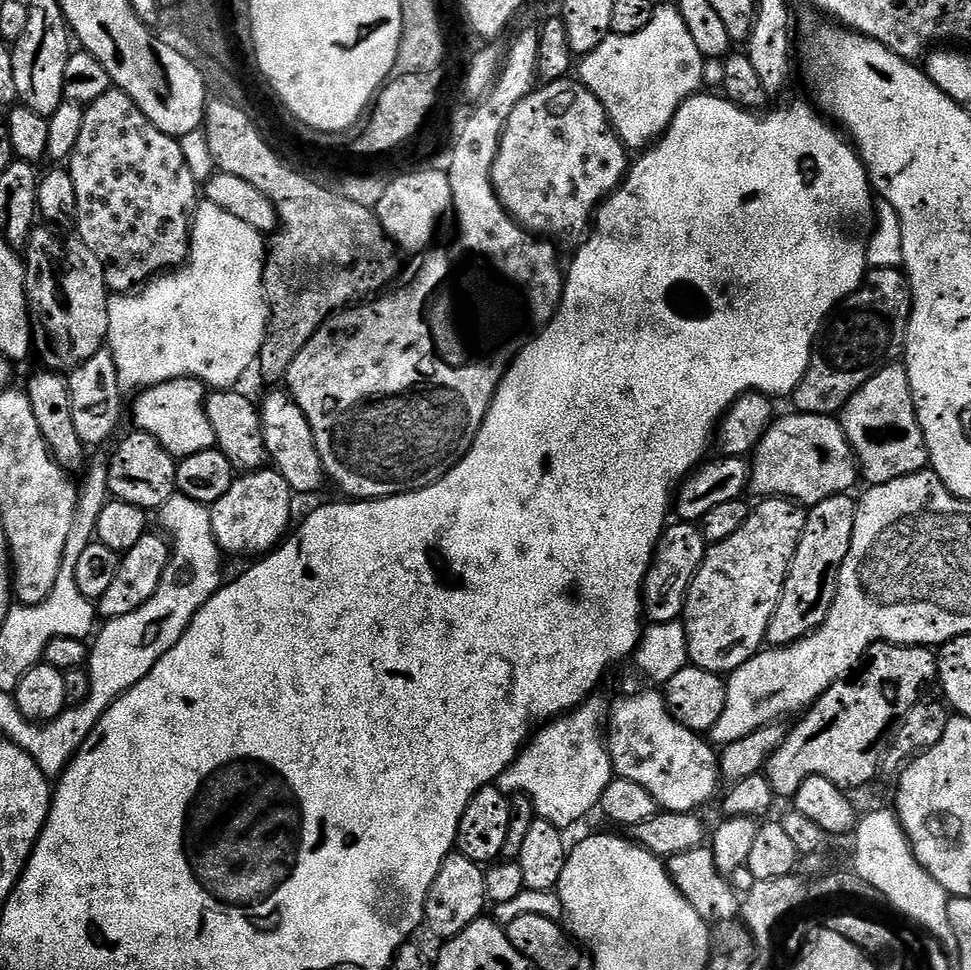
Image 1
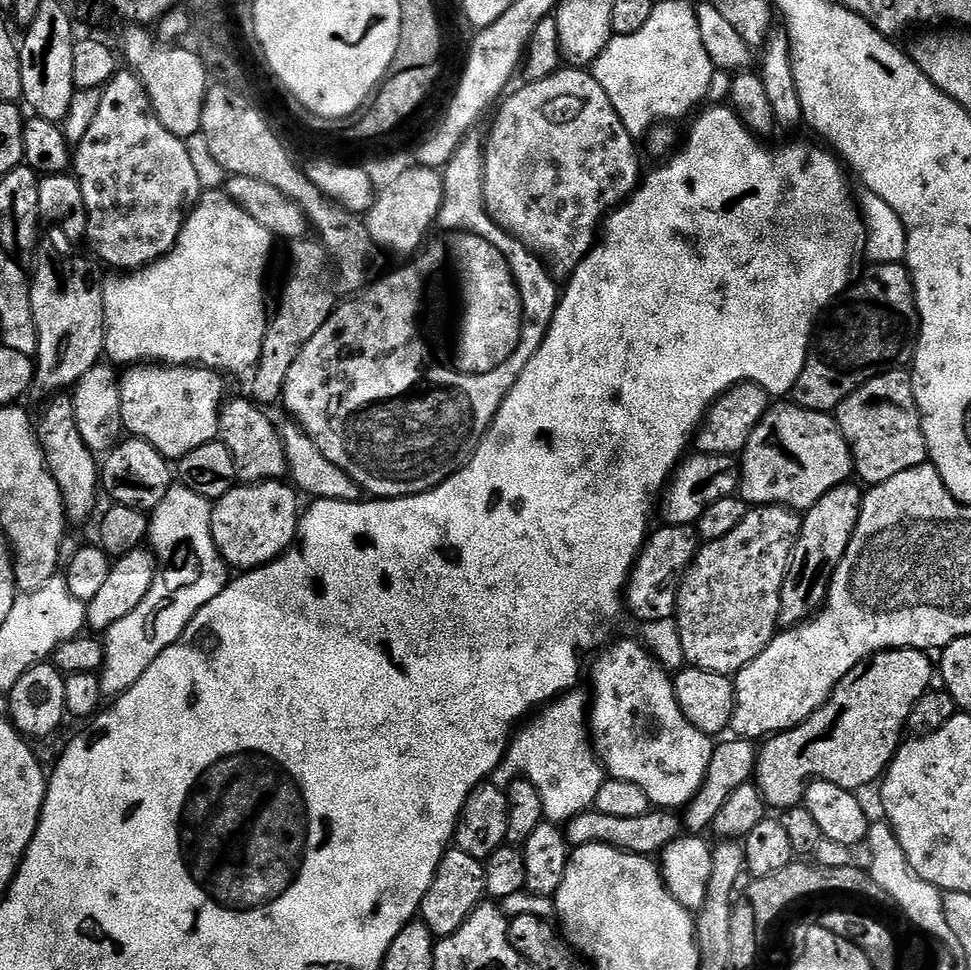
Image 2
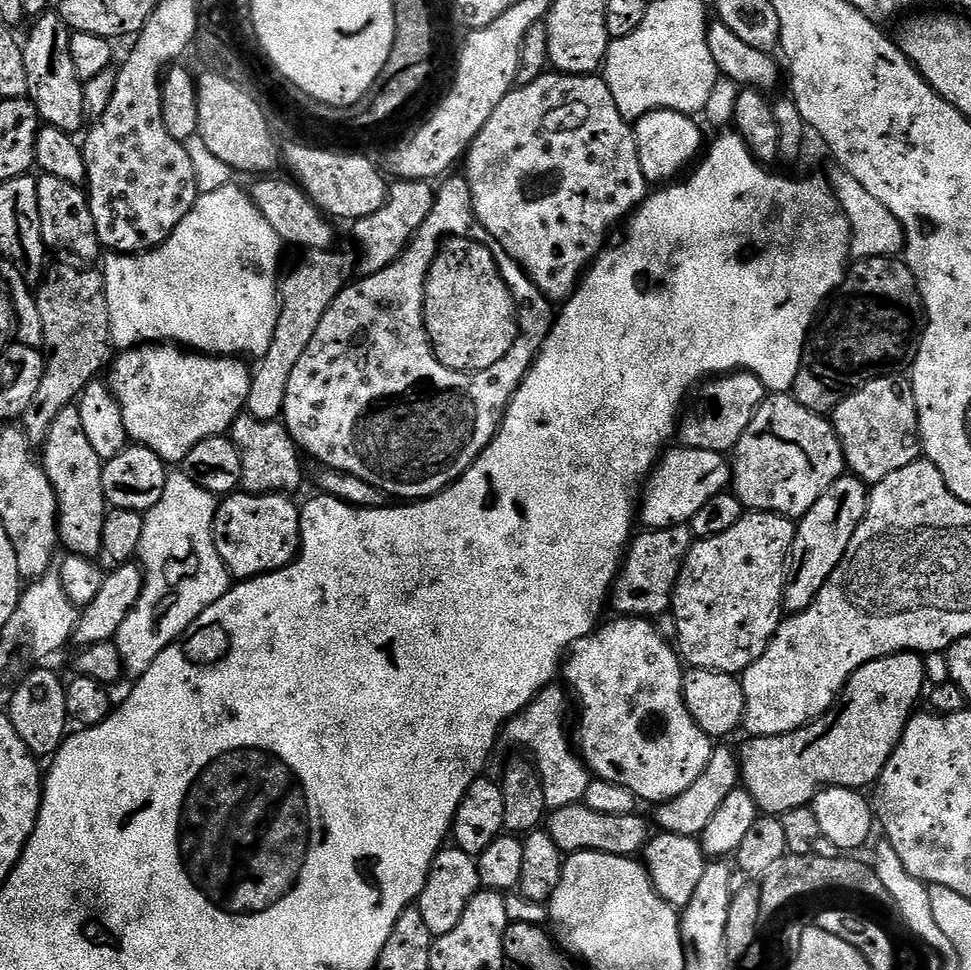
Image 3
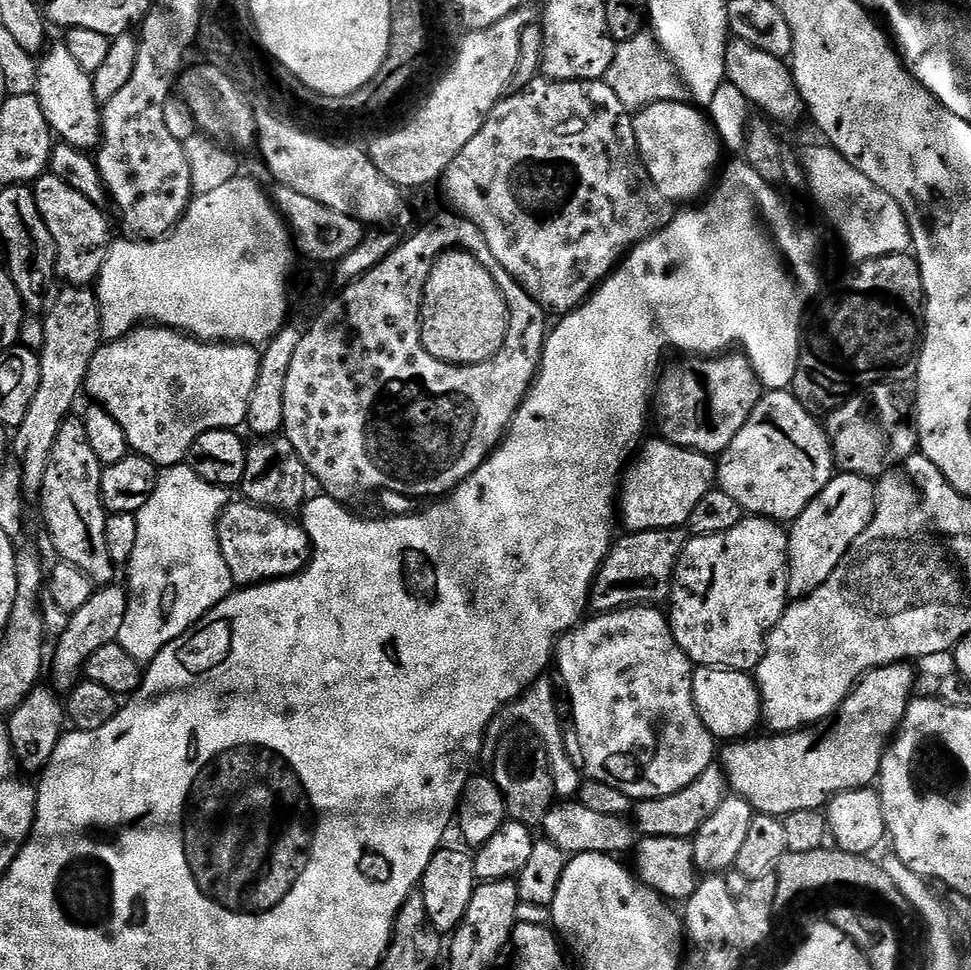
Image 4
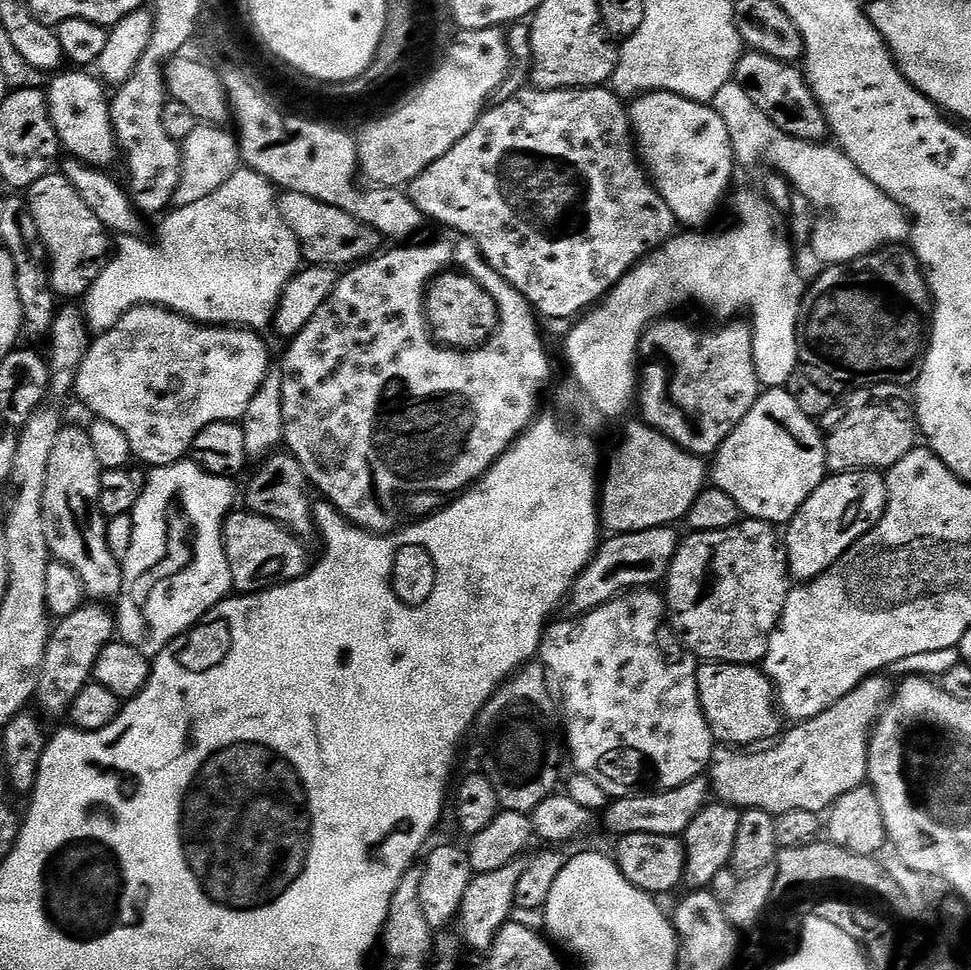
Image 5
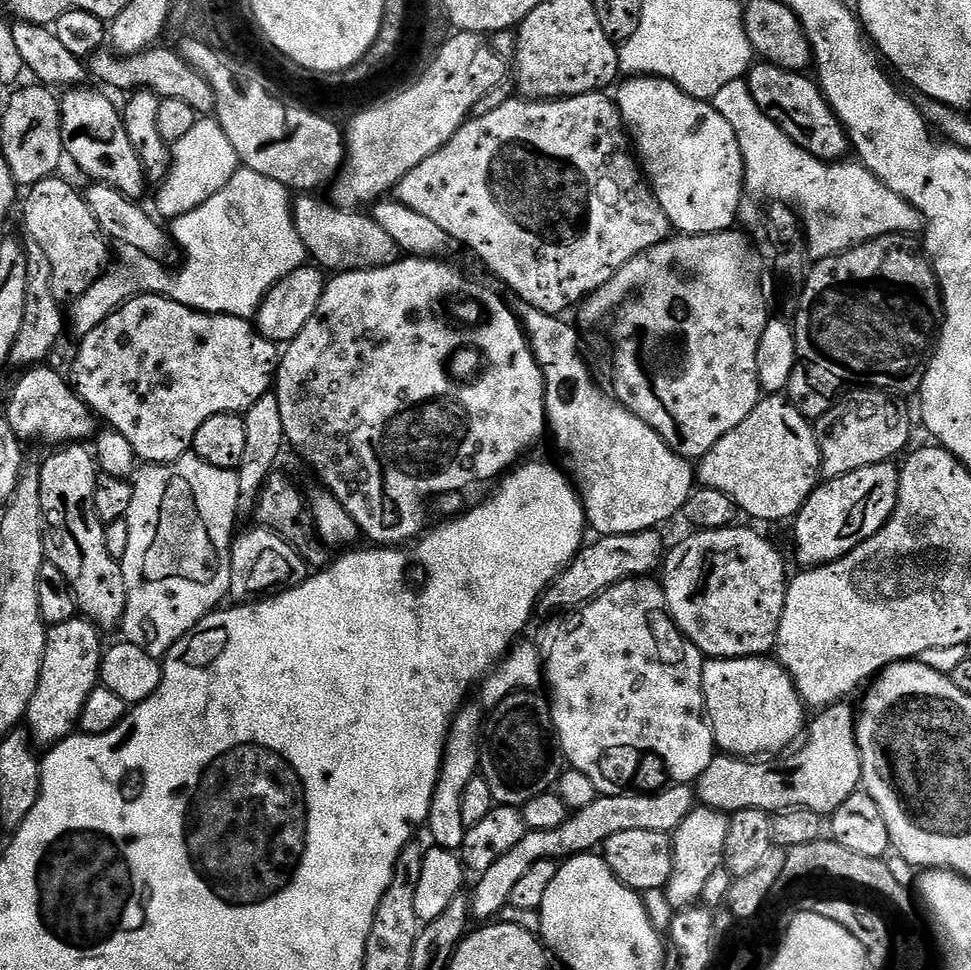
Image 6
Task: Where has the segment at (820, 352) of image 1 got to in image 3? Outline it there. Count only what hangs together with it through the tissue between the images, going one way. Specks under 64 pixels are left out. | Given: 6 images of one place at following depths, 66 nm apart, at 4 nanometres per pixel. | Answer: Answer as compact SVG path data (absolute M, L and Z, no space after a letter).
M890 256L857 259L849 267L840 287L836 289L834 299L819 313L811 329L808 342L804 345L800 369L790 389L791 395L812 412L831 413L836 407L836 396L844 396L843 388L849 388L851 384L862 387L880 376L896 376L903 373L900 372L903 368L904 371L911 369L920 349L921 335L920 291L907 263L903 259Z

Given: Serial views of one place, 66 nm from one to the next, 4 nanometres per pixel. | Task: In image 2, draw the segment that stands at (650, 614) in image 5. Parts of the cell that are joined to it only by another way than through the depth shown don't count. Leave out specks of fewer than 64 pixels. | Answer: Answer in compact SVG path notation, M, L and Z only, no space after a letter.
M639 639L618 640L609 643L595 657L596 665L592 668L590 731L596 757L611 779L634 782L634 786L639 786L645 792L649 805L660 810L683 809L704 785L714 747L713 737L695 728L686 714L682 714L669 669L663 668Z

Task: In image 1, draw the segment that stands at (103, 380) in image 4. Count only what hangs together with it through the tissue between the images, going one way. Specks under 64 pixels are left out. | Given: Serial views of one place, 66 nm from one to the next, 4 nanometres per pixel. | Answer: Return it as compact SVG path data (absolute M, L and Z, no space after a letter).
M187 376L181 380L171 380L145 388L131 401L132 420L137 429L150 434L172 456L183 458L198 454L202 450L216 447L214 426L206 414L206 385L201 380L192 380Z

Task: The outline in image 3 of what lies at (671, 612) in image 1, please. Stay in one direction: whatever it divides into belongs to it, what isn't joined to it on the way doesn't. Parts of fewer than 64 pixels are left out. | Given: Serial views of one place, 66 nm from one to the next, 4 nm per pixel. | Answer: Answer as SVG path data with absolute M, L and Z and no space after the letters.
M688 524L673 528L644 530L629 543L624 563L616 574L610 593L610 608L621 617L659 618L671 609L672 595L680 577L686 554L692 549L694 537Z

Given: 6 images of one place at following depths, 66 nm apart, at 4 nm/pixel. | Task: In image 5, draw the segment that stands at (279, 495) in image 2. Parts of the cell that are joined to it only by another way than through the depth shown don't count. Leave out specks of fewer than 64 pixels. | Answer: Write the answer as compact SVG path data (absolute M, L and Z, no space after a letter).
M251 510L243 511L233 511L224 521L224 549L230 562L232 586L237 593L265 592L268 588L294 582L308 573L308 552L293 533L270 518L262 518Z

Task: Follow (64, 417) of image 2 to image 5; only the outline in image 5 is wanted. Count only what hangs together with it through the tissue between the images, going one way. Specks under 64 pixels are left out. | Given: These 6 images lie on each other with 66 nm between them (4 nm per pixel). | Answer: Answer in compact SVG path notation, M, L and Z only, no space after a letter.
M61 428L54 450L50 450L50 467L46 470L46 490L42 494L42 518L46 526L46 542L50 546L53 557L62 561L78 574L85 593L93 601L109 602L119 597L124 588L124 570L122 562L110 554L110 546L106 542L108 525L102 509L100 509L100 463L98 453L94 451L94 442L90 438L88 428Z

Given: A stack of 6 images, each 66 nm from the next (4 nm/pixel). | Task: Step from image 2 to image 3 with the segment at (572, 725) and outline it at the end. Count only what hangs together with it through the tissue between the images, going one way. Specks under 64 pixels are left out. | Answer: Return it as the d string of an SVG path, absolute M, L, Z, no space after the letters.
M556 682L547 684L502 729L503 739L528 748L527 755L536 765L542 782L542 794L546 794L546 806L549 810L581 803L586 794L586 786L590 786L594 778L581 753L574 747L573 741L572 744L568 741L568 728L564 725L564 719L568 716L569 693L564 693L558 685Z

